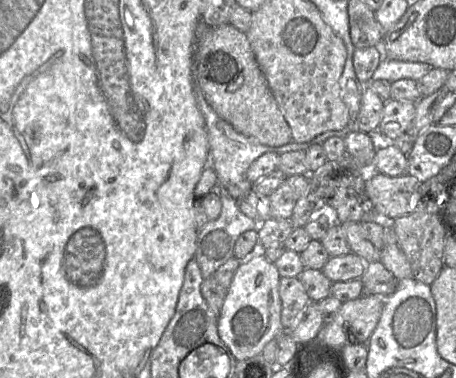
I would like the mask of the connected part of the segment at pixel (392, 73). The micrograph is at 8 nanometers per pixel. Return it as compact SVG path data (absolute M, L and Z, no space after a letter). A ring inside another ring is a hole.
M383 58L374 71L371 80L383 79L391 83L400 79L412 79L418 81L432 68L433 67L427 63Z

